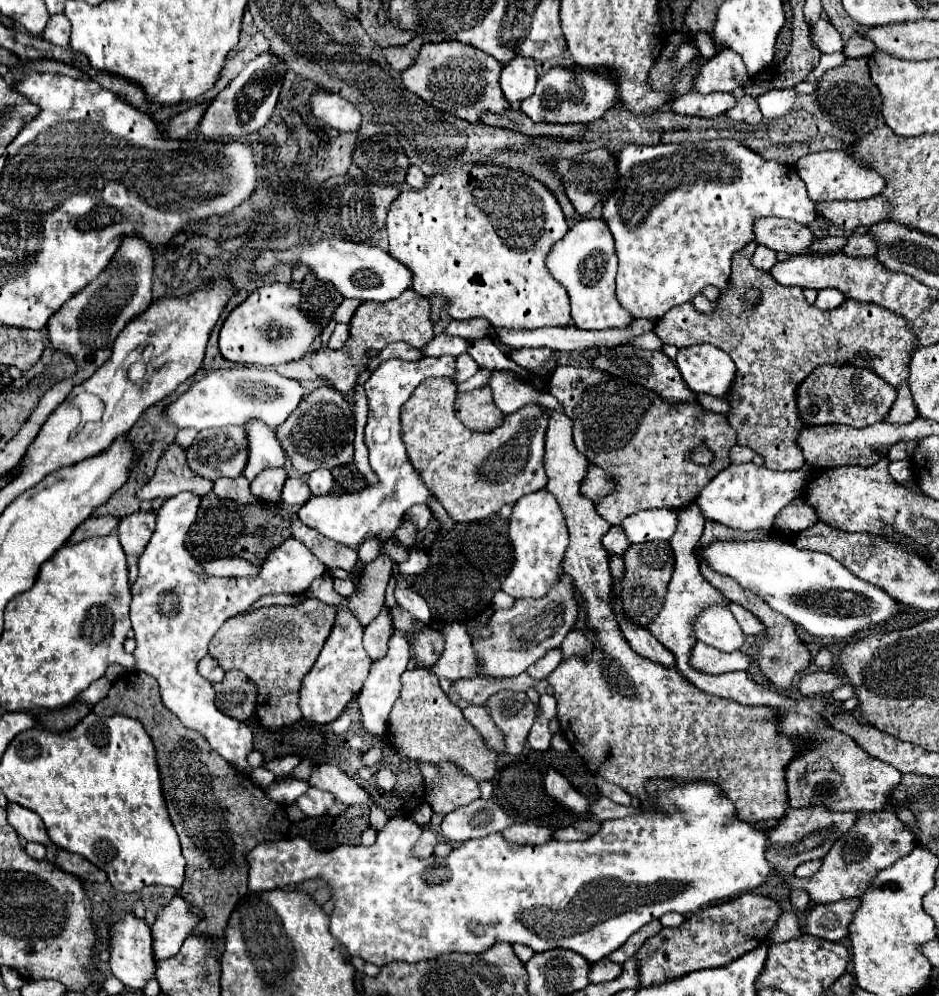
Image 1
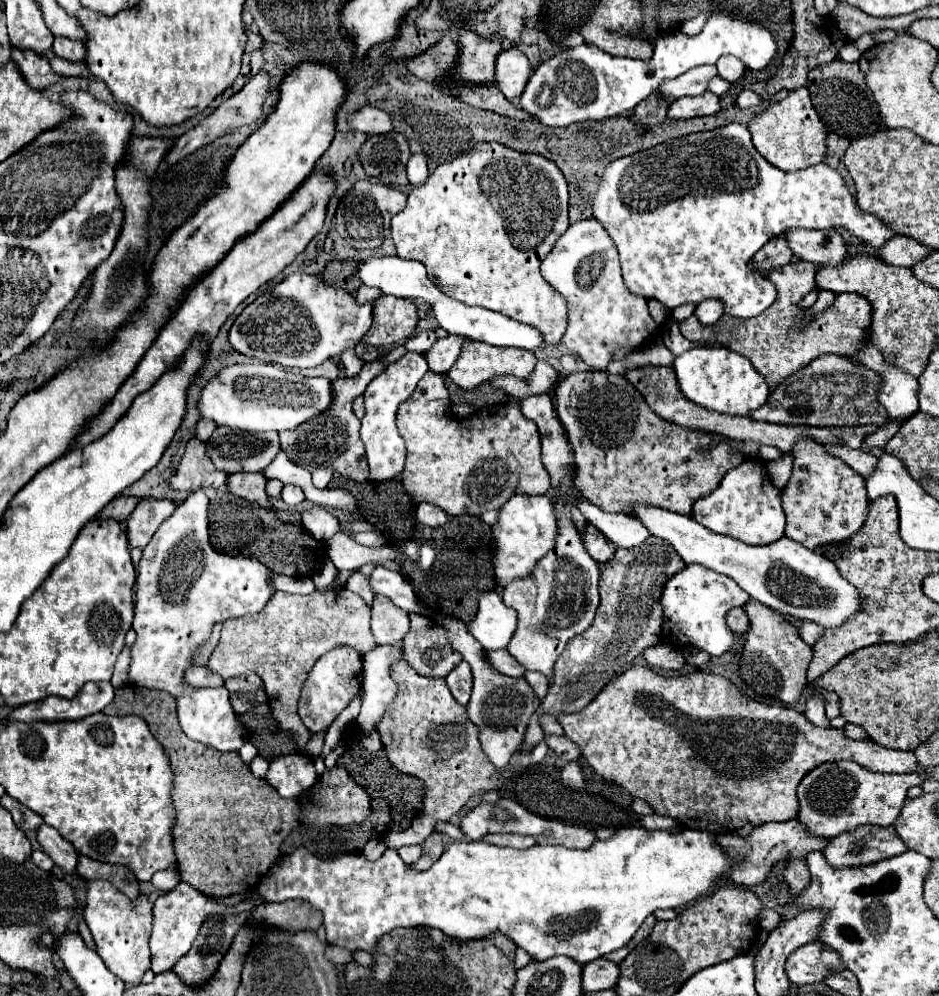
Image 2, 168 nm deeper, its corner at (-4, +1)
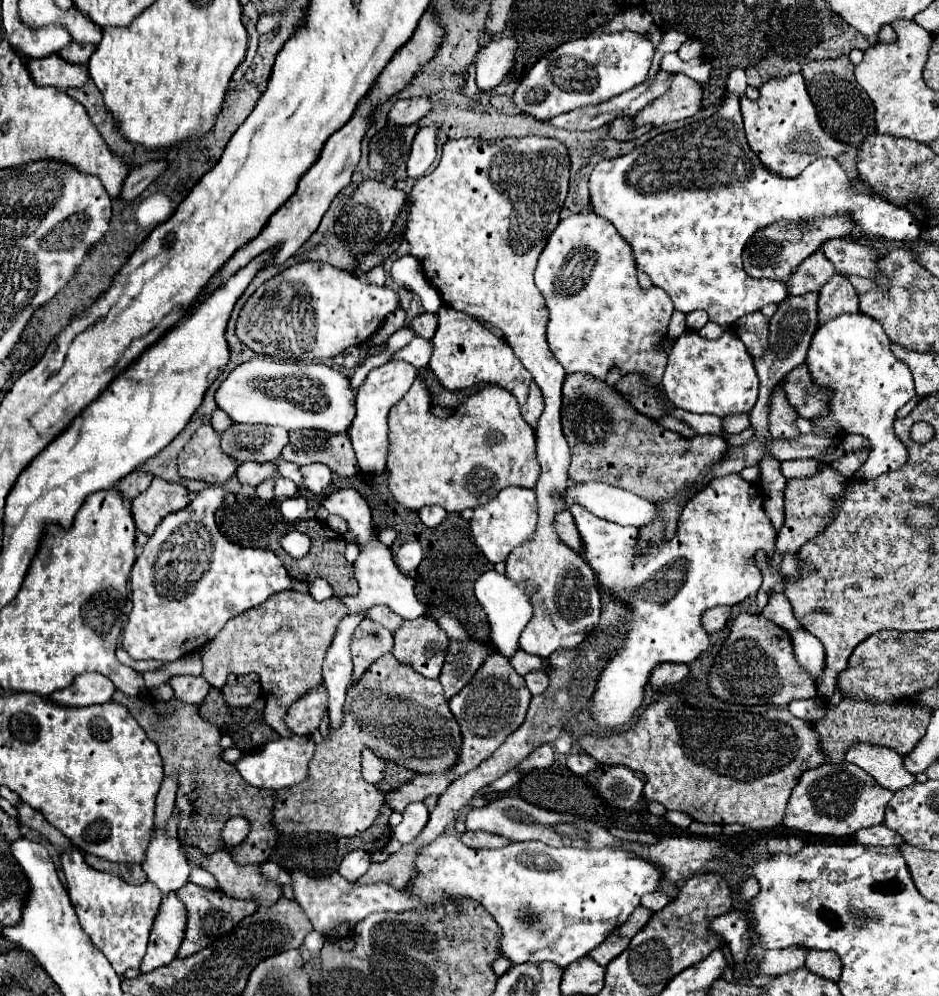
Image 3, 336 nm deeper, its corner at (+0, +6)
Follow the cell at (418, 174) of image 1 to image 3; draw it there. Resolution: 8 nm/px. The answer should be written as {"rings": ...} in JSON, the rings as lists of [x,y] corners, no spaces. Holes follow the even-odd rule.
{"rings":[[[429,123],[429,125],[421,127],[419,133],[415,135],[413,149],[411,149],[411,155],[409,155],[409,161],[407,161],[409,177],[413,177],[413,179],[421,177],[431,167],[431,163],[435,161],[437,133],[439,133],[439,125]]]}

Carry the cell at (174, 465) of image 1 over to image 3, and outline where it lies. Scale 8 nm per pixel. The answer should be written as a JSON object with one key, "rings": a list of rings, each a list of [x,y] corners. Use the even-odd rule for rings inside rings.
{"rings":[[[207,423],[193,433],[179,457],[179,473],[185,479],[201,479],[211,485],[225,483],[239,467],[239,463],[225,455],[219,447],[221,437]]]}

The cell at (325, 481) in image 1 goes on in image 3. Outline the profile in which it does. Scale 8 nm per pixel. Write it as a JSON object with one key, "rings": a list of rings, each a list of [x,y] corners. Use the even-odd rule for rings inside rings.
{"rings":[[[311,463],[301,467],[301,475],[303,475],[303,487],[313,495],[325,493],[325,489],[331,485],[333,479],[333,471],[323,463]]]}

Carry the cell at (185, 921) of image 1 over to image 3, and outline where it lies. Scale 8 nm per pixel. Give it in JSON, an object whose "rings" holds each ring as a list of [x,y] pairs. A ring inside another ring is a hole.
{"rings":[[[167,893],[163,897],[161,909],[155,917],[147,953],[141,961],[139,971],[149,973],[157,967],[169,965],[179,951],[179,945],[185,937],[185,907],[181,905],[177,893]]]}

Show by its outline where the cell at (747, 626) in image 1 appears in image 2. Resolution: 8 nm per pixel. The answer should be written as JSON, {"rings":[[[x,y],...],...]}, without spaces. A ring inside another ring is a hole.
{"rings":[[[733,608],[733,610],[729,610],[729,614],[727,614],[727,624],[729,624],[729,628],[731,628],[733,632],[737,632],[737,634],[745,634],[745,632],[749,630],[749,626],[751,626],[751,622],[749,622],[749,618],[747,618],[747,614],[745,614],[743,608]]]}

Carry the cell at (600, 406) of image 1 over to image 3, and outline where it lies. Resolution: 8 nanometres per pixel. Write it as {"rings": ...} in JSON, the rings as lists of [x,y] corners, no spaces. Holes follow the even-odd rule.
{"rings":[[[583,373],[567,375],[565,379],[561,423],[571,449],[571,465],[567,471],[571,481],[609,483],[649,501],[673,497],[673,493],[683,495],[685,485],[695,485],[697,477],[701,477],[701,469],[721,461],[729,447],[721,435],[697,435],[687,439],[663,429],[653,419],[631,409],[615,387],[593,381]]]}

